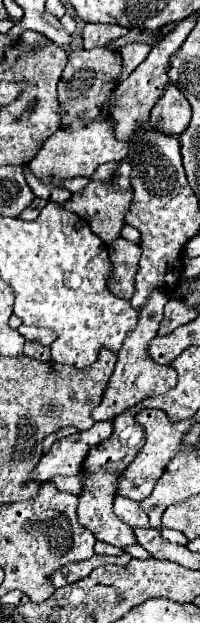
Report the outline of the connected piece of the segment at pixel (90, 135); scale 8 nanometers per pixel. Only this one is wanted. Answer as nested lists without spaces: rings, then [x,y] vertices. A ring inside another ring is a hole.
[[[76,119],[70,127],[58,129],[52,137],[48,137],[40,153],[30,161],[28,167],[38,179],[60,187],[58,181],[80,177],[80,175],[90,177],[98,165],[108,161],[122,161],[126,153],[128,153],[128,145],[114,139],[114,133],[108,121],[94,121],[86,127],[82,125],[80,119]]]

